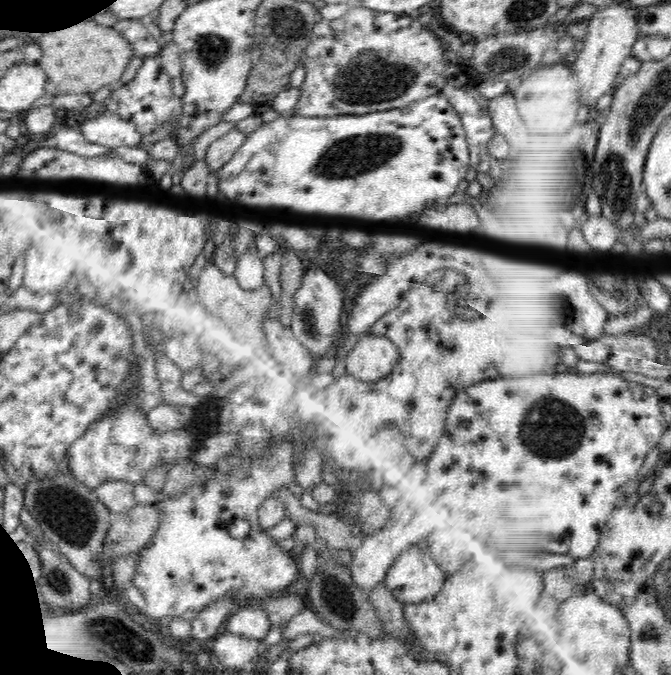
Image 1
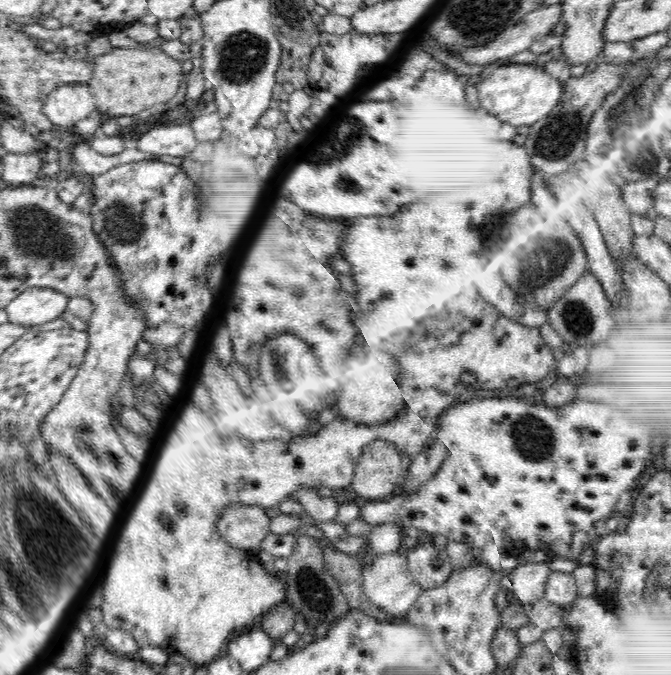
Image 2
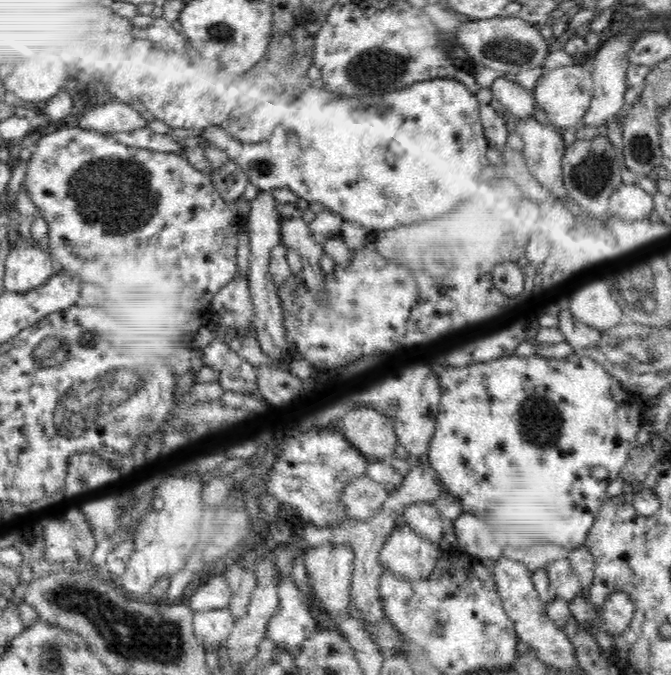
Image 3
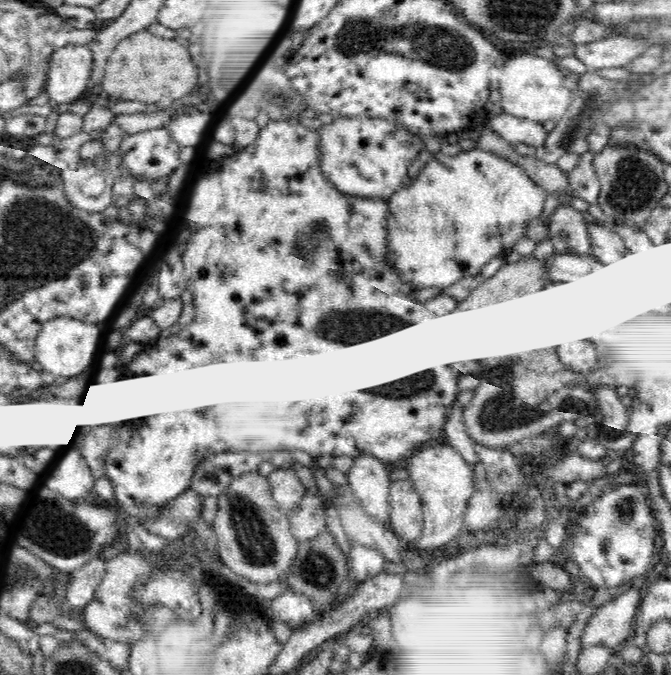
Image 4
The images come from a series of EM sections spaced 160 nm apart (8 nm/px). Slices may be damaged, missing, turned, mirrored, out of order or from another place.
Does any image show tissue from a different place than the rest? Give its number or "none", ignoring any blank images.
none

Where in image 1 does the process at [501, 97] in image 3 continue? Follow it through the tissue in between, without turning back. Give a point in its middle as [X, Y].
[503, 110]

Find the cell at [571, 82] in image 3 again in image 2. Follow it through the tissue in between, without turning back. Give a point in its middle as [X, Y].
[519, 93]

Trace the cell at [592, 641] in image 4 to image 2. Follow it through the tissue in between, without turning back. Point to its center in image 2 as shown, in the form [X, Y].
[527, 581]

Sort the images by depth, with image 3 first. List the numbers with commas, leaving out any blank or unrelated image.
3, 1, 2, 4

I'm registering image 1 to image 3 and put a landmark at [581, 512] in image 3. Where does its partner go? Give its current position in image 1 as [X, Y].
[588, 504]

